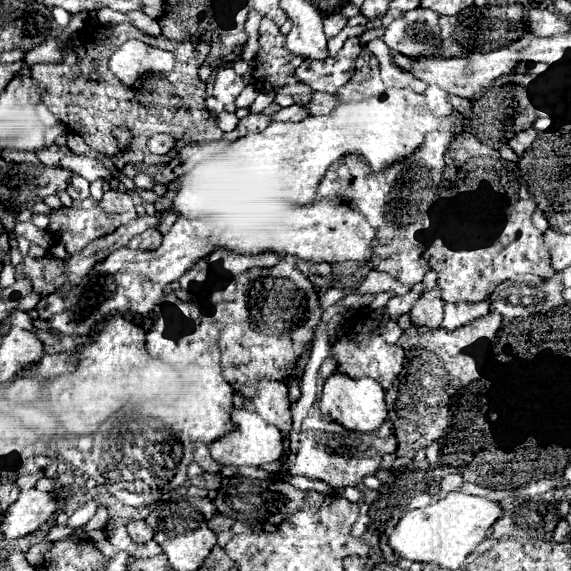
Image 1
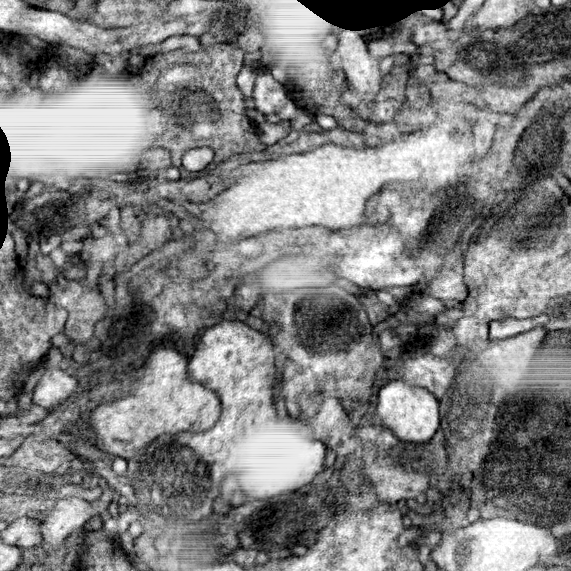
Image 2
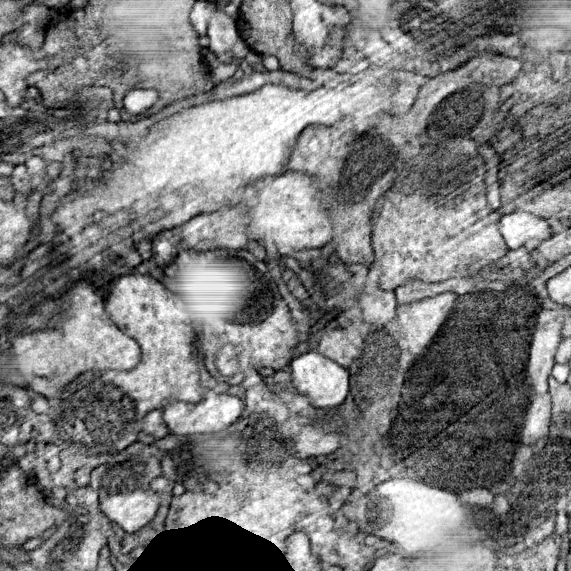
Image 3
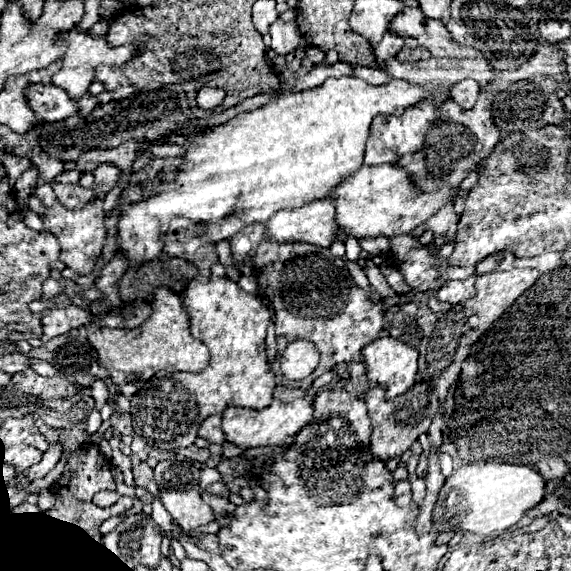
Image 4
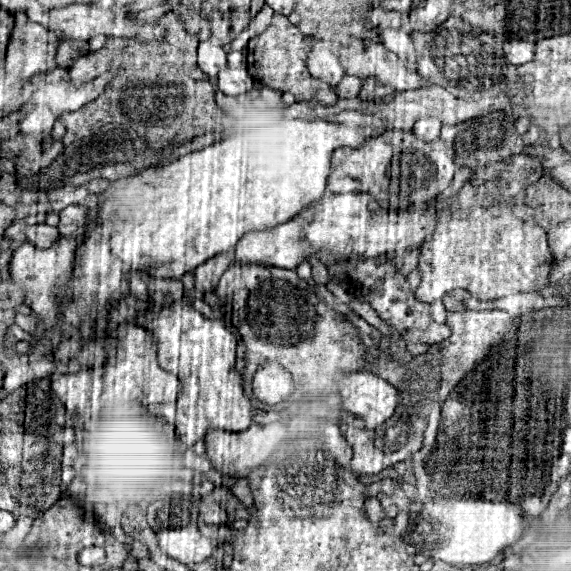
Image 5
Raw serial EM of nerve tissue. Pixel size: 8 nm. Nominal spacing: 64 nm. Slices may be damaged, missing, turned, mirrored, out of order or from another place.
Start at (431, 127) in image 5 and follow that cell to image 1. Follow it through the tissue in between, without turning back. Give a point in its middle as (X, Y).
(436, 100)

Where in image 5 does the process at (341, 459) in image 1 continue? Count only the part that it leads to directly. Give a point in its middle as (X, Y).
(399, 440)

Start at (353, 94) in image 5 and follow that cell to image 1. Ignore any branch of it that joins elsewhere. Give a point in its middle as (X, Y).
(331, 76)

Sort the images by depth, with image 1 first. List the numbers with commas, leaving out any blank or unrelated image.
1, 2, 3, 4, 5

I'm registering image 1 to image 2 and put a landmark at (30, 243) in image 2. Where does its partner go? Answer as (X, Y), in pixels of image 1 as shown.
(3, 212)

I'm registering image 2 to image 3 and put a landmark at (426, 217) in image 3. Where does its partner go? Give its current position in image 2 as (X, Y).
(519, 258)

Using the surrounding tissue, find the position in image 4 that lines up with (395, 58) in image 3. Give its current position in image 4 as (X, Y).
(456, 47)

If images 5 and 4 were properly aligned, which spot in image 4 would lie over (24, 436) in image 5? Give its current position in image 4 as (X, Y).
(60, 380)

